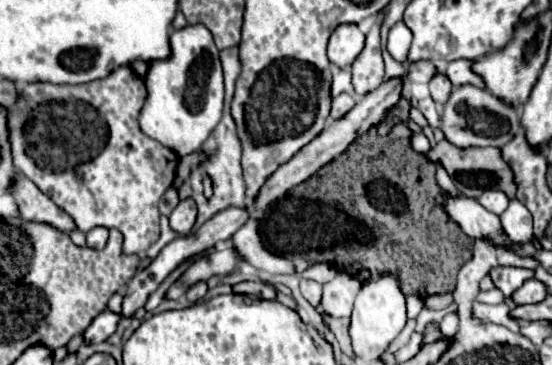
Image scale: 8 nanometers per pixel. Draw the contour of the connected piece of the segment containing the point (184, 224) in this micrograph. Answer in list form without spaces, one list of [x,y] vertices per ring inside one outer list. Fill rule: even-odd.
[[[192,198],[180,200],[176,210],[170,214],[170,226],[178,234],[190,234],[192,226],[196,222],[196,202]]]

